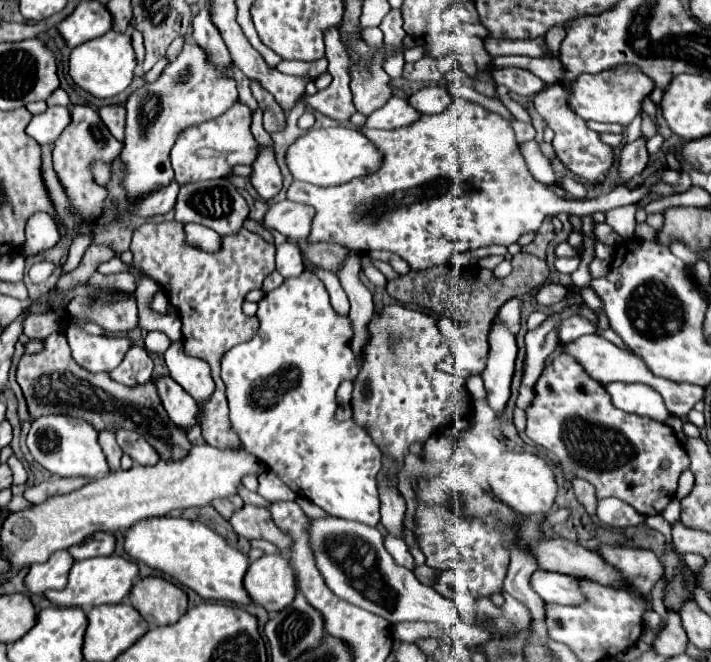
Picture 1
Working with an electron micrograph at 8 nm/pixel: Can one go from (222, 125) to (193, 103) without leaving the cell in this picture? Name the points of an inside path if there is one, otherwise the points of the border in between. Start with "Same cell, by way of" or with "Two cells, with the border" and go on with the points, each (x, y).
Two cells, with the border (174, 179), (169, 152), (177, 136), (188, 127), (196, 127), (196, 125), (223, 115), (238, 101)

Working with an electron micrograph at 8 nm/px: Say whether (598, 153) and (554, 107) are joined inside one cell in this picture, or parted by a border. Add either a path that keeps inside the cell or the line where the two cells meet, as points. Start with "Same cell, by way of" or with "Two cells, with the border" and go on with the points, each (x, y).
Same cell, by way of (598, 149)

